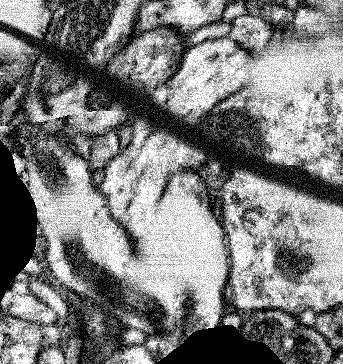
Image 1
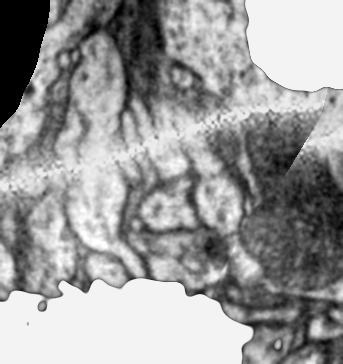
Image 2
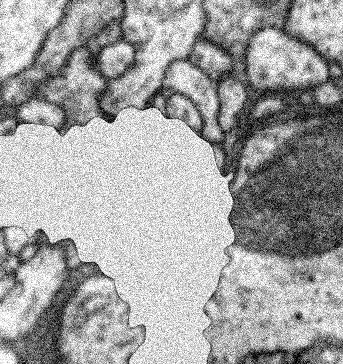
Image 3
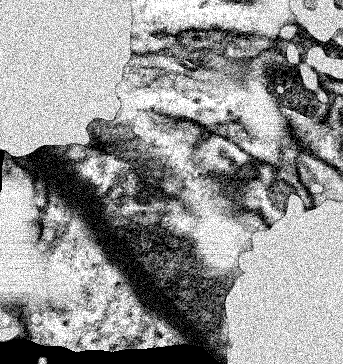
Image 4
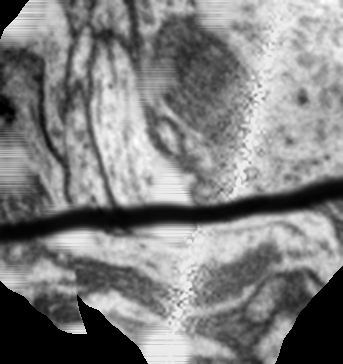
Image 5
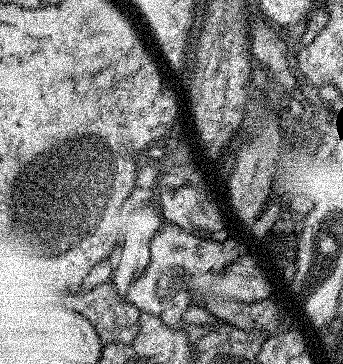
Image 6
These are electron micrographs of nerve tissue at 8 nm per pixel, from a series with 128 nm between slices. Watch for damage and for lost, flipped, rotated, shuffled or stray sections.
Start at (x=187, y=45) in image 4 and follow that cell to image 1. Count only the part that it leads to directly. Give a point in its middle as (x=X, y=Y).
(x=101, y=150)

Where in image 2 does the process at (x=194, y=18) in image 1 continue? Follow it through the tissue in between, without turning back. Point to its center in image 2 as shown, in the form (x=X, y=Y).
(x=104, y=272)

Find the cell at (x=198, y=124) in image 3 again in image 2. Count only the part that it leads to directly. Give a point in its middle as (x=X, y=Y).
(x=165, y=210)

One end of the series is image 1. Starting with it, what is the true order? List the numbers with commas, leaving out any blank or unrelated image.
1, 5, 4, 6, 2, 3

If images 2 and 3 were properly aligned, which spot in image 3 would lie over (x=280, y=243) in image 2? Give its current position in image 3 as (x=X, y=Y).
(x=298, y=161)

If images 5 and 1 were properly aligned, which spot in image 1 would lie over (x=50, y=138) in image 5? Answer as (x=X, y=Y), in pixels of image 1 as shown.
(x=125, y=36)

